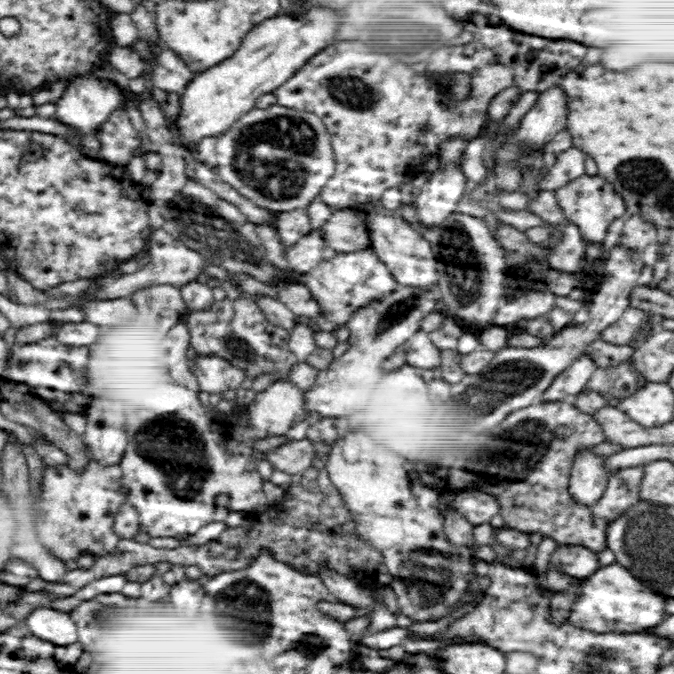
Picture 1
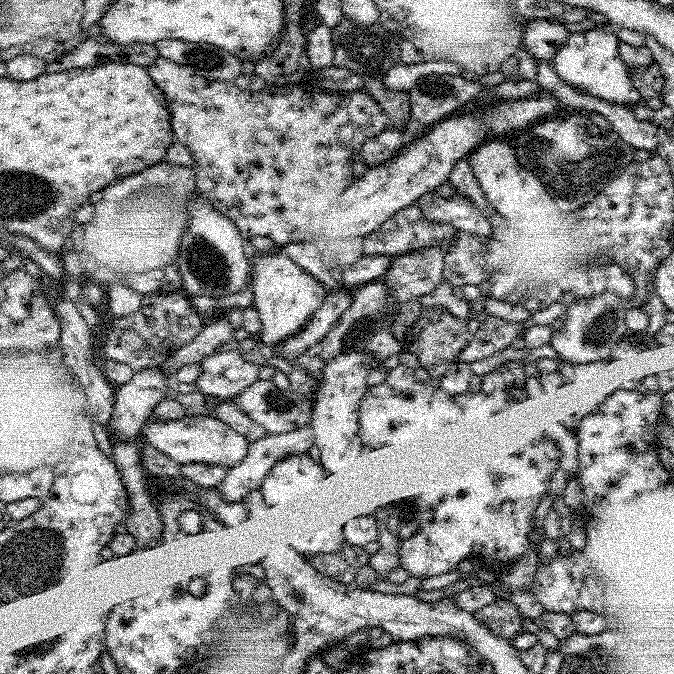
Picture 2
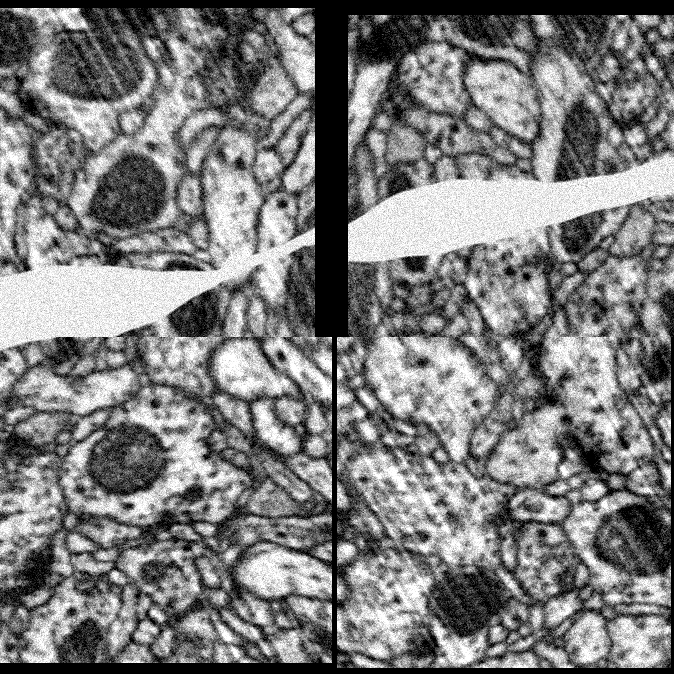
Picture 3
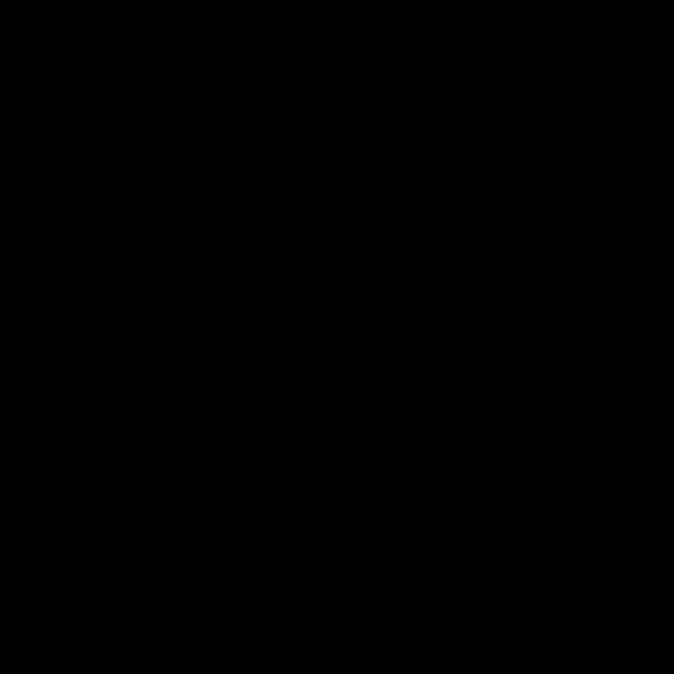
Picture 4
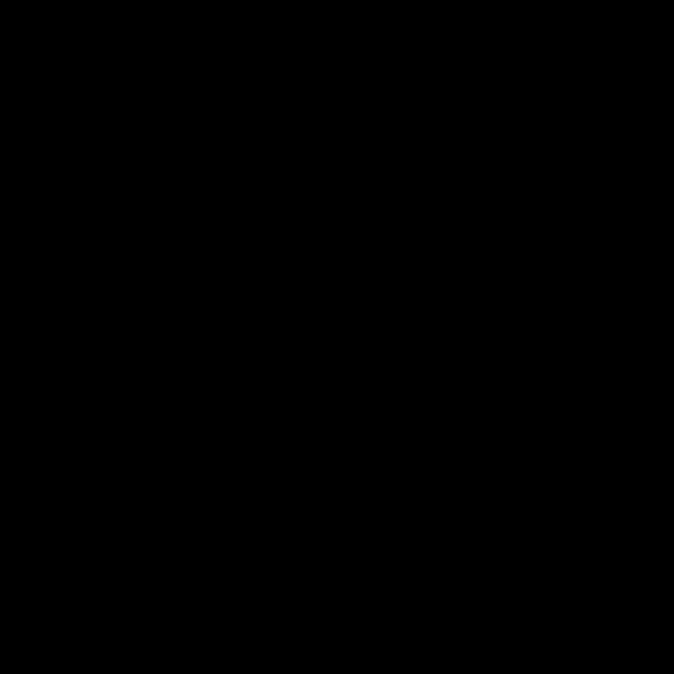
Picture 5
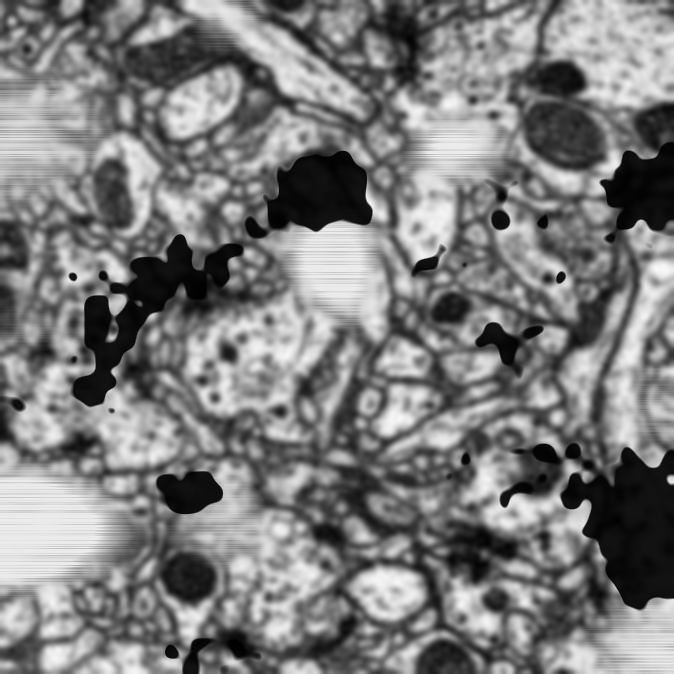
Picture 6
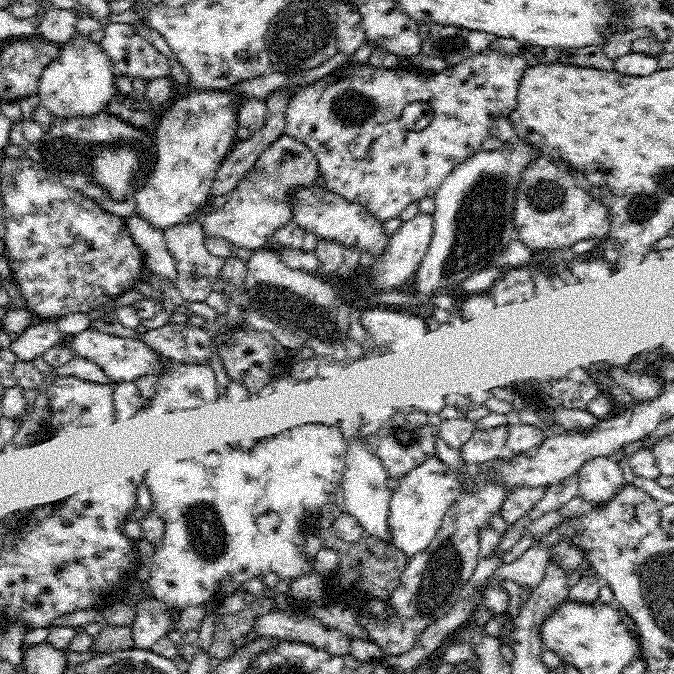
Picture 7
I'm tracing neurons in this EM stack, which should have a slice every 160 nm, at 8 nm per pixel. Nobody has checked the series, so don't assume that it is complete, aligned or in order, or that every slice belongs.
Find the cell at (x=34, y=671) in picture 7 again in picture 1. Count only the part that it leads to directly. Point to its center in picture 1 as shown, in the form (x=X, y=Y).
(x=58, y=627)

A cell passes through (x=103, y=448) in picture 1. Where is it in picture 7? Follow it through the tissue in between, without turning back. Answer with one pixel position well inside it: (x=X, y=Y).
(x=127, y=396)

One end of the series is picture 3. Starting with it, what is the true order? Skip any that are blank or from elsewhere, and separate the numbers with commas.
3, 6, 2, 7, 1

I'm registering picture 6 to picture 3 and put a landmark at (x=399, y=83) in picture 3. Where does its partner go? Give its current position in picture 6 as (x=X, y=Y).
(x=290, y=111)

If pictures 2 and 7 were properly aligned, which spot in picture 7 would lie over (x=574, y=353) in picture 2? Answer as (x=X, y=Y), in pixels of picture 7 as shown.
(x=114, y=350)

